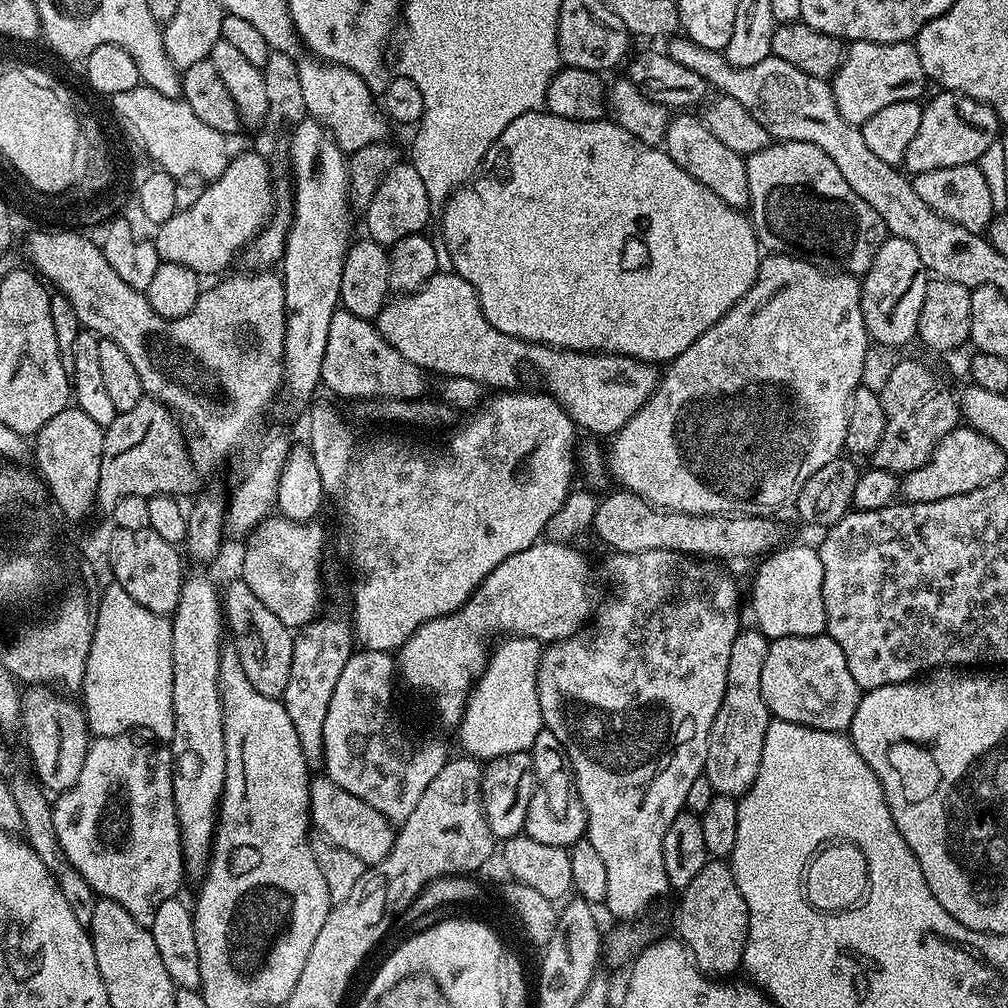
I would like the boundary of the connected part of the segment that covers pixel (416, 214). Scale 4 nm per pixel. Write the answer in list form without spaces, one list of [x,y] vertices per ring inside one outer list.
[[[398,162],[384,177],[363,213],[368,227],[367,239],[385,246],[402,242],[402,238],[421,235],[434,212],[434,206],[426,194],[426,185],[411,162]]]

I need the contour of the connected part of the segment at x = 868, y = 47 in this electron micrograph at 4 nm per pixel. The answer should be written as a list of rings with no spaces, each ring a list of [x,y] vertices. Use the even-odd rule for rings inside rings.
[[[853,40],[845,47],[844,61],[830,78],[838,114],[854,125],[865,124],[878,110],[894,106],[894,102],[919,101],[924,87],[929,87],[928,75],[922,70],[915,43],[903,40],[893,44],[879,44]]]

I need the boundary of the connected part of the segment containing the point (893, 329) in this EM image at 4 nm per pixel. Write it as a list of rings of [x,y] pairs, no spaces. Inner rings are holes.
[[[888,236],[880,244],[874,254],[874,262],[870,262],[870,270],[860,280],[860,301],[862,302],[862,318],[866,322],[869,341],[881,344],[884,348],[900,348],[911,340],[917,339],[918,314],[922,314],[922,301],[926,298],[926,286],[930,273],[925,268],[922,258],[918,258],[918,250],[906,242],[906,238]]]

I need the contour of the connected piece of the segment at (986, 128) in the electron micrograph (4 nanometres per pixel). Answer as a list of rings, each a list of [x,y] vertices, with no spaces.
[[[947,90],[937,91],[937,96],[929,104],[923,105],[924,113],[910,146],[906,146],[906,154],[902,161],[905,173],[915,174],[926,170],[940,170],[942,166],[962,166],[963,164],[974,164],[980,161],[982,154],[990,150],[990,146],[997,143],[1002,132],[1002,122],[996,116],[996,111],[974,98],[970,98],[961,92],[949,92]]]

